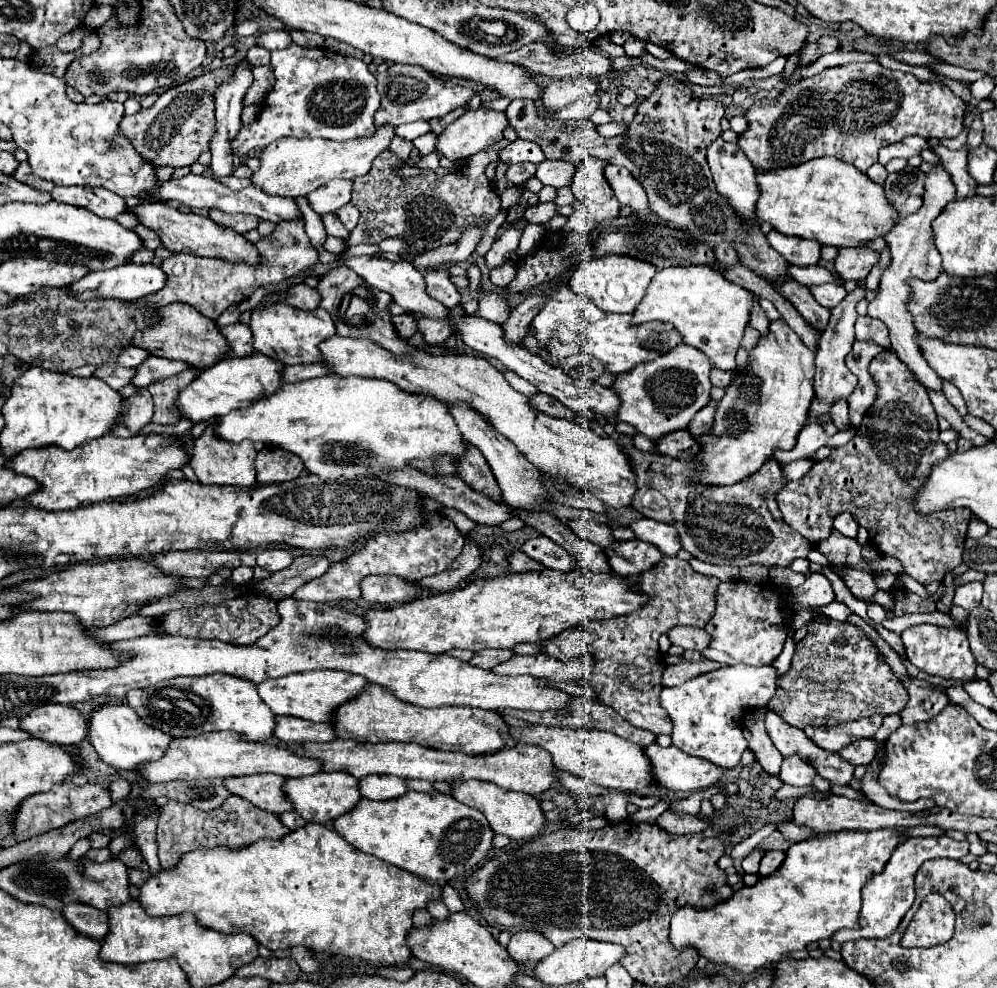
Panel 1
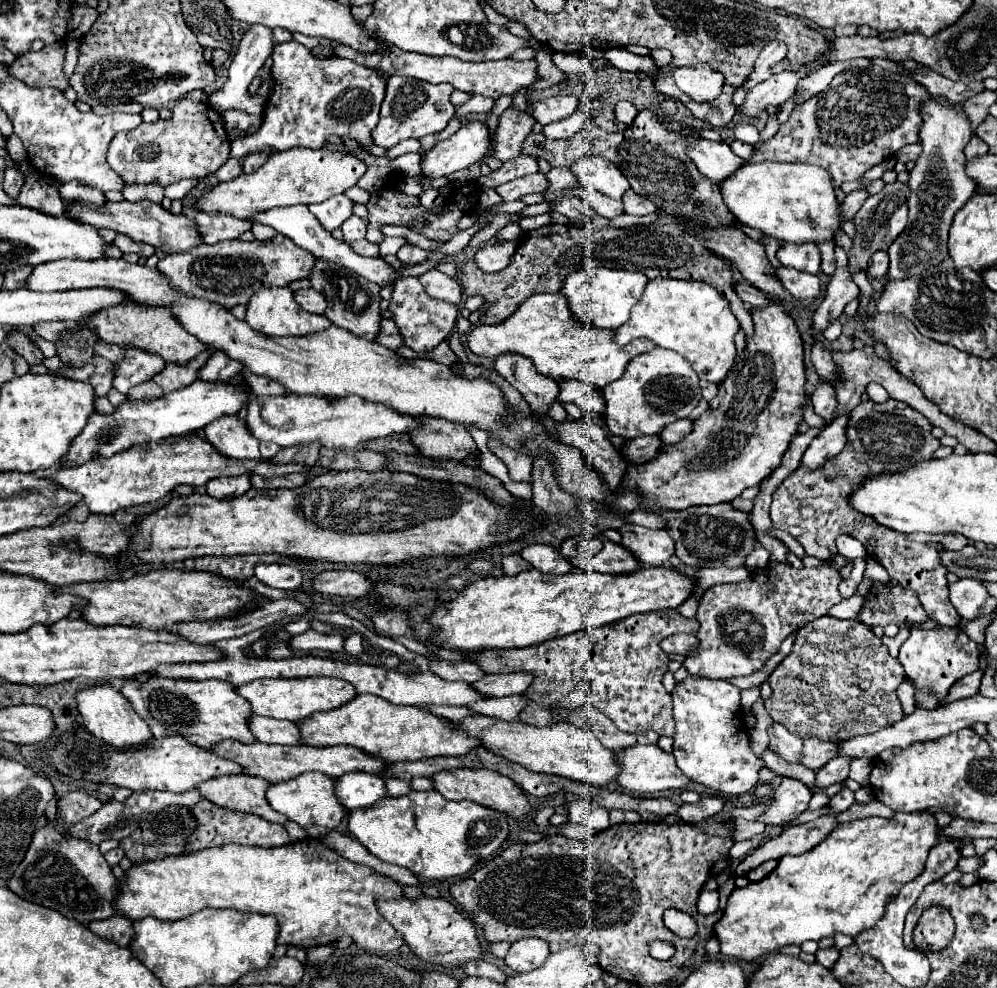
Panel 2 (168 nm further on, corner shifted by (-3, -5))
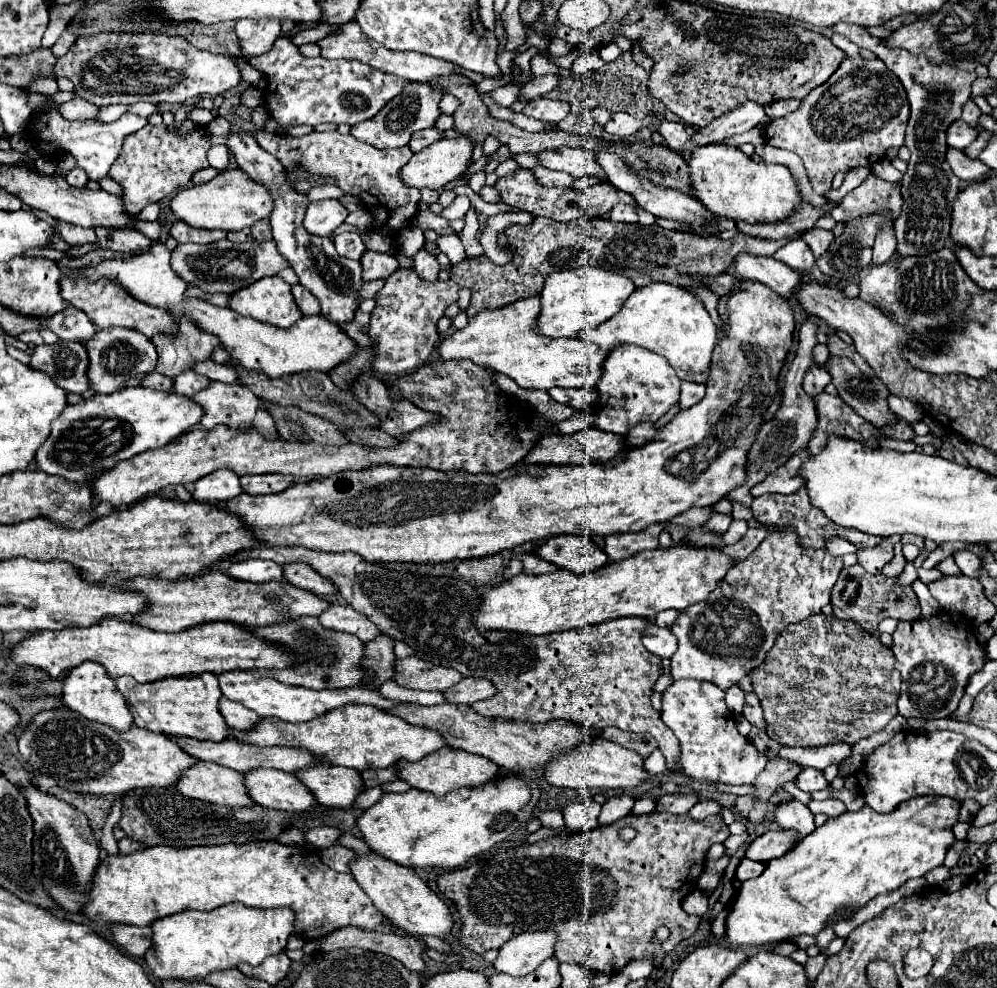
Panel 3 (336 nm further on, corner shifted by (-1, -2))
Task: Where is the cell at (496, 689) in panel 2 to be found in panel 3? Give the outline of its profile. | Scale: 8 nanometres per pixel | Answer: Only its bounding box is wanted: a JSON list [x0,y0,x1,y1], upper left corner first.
[445,677,497,705]

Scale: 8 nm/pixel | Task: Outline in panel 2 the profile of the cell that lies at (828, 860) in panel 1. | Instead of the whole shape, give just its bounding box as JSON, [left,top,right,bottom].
[715,812,939,962]

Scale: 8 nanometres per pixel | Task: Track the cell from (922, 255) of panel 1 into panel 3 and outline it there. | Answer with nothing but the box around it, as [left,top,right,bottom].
[833,23,977,257]

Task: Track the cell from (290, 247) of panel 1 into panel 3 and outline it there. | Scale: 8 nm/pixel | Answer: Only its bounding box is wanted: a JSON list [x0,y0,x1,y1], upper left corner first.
[171,239,291,295]

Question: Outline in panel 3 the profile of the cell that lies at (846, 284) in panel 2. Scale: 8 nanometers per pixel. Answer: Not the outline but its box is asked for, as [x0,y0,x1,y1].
[729,317,817,507]

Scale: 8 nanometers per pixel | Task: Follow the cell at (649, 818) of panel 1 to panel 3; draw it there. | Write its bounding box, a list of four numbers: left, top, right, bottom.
[689,799,721,821]

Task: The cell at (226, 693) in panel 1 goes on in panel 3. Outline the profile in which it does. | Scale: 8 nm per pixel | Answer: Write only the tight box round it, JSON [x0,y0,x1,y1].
[115,673,229,741]

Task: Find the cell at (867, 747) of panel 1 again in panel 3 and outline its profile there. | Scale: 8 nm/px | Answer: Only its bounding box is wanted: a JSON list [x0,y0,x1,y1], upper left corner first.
[797,767,829,791]

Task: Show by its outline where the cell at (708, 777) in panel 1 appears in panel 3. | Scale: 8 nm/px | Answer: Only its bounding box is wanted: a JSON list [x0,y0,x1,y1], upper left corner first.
[545,739,651,789]

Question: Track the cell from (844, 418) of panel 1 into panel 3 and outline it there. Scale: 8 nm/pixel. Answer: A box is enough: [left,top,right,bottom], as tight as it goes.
[803,367,831,397]

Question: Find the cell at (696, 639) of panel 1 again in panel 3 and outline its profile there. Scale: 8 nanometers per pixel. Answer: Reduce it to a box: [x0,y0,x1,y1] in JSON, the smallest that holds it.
[643,625,679,657]

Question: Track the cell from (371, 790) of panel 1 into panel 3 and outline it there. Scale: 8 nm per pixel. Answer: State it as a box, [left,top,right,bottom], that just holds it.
[295,765,363,809]

